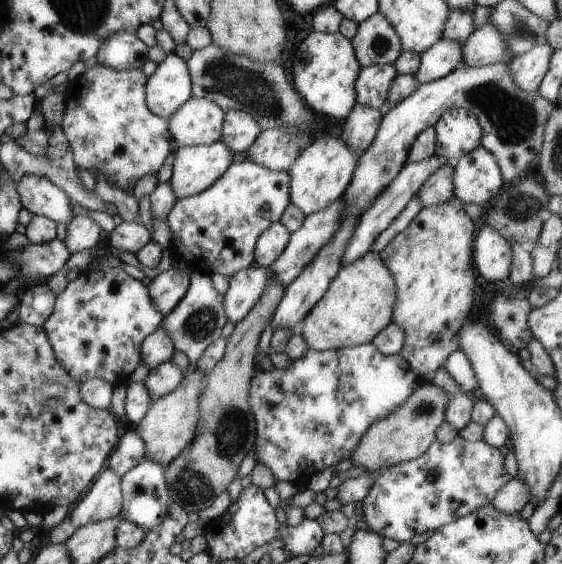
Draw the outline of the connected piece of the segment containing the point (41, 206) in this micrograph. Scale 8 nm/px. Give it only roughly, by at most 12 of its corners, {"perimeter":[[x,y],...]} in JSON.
{"perimeter":[[45,177],[16,185],[23,207],[57,224],[74,217],[71,199]]}

